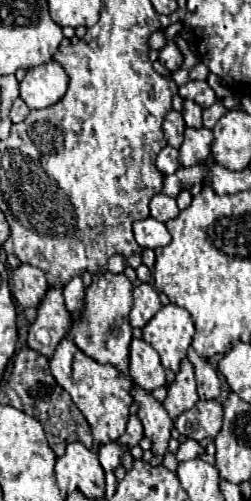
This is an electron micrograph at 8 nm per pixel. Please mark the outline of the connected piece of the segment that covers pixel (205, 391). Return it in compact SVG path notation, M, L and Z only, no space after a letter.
M192 347L188 348L188 359L196 369L196 383L198 383L200 399L216 399L220 395L218 371L204 357L200 357Z

